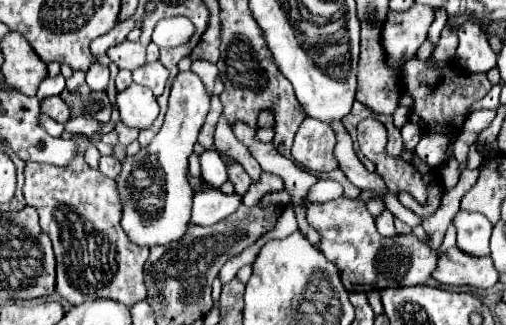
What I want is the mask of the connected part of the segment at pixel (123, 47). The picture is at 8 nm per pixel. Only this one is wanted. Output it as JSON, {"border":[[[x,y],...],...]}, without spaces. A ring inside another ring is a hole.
{"border":[[[142,21],[142,35],[138,41],[122,41],[114,47],[110,47],[106,53],[108,57],[118,65],[118,69],[134,71],[146,63],[146,47],[150,43],[152,29],[158,21]]]}

